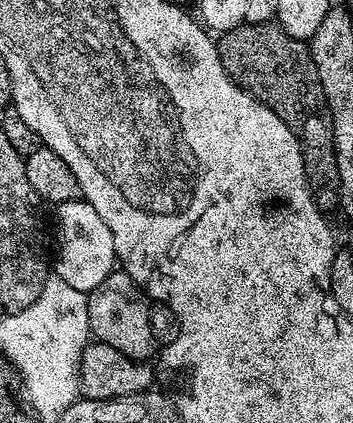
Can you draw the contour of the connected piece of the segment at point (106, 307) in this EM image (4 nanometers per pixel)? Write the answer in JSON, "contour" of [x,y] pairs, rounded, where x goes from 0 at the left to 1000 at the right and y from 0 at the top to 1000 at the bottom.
{"contour":[[[348,634],[320,636],[317,648],[300,652],[300,662],[289,662],[289,671],[278,671],[278,681],[246,688],[246,697],[249,775],[269,806],[312,813],[312,823],[334,823],[334,832],[346,832],[346,842],[368,842],[394,856],[419,856],[445,835],[448,816],[442,818],[442,799],[431,792],[431,742],[419,735],[425,707]]]}

